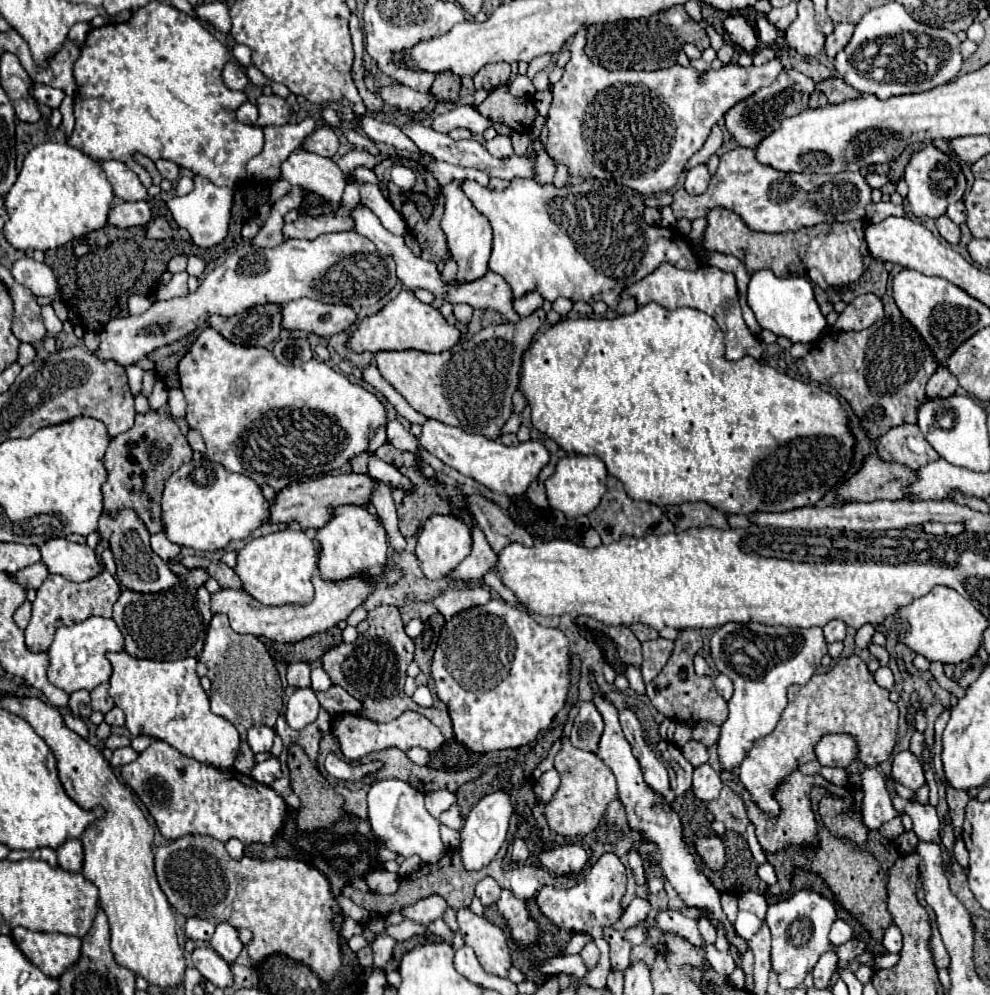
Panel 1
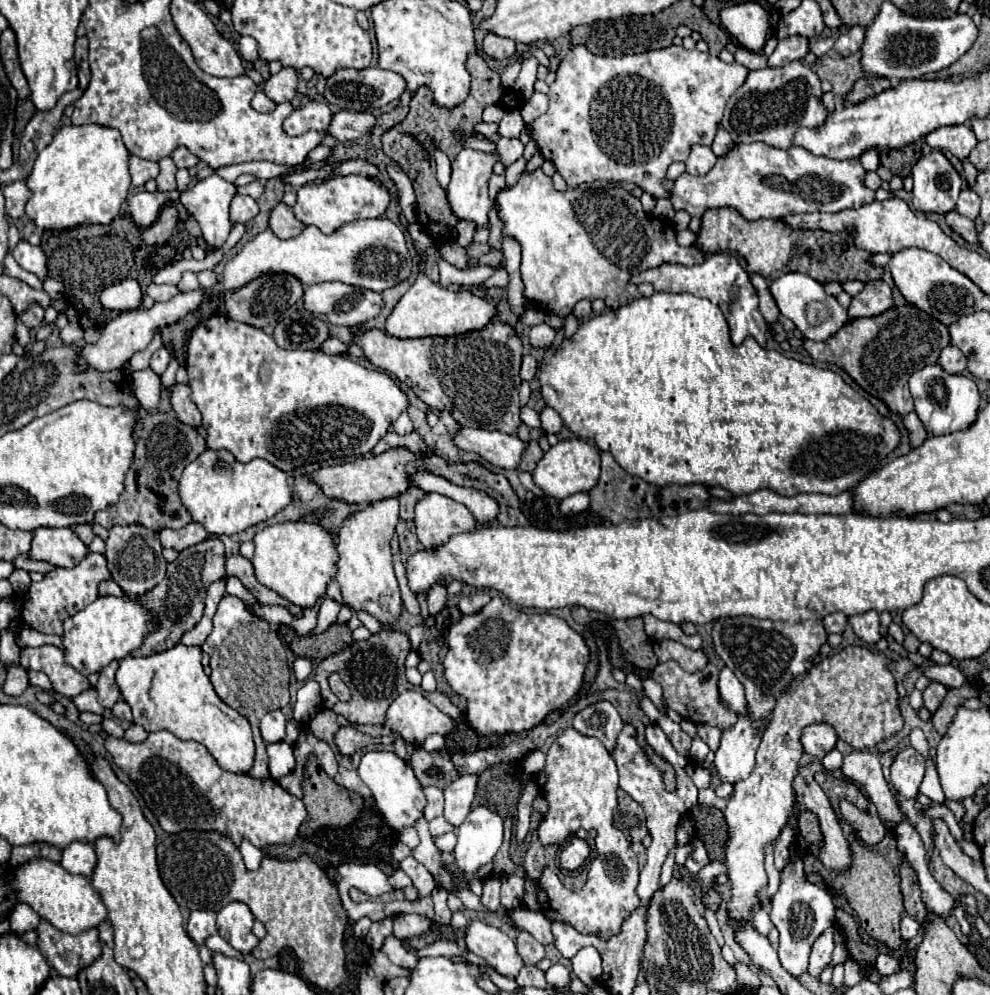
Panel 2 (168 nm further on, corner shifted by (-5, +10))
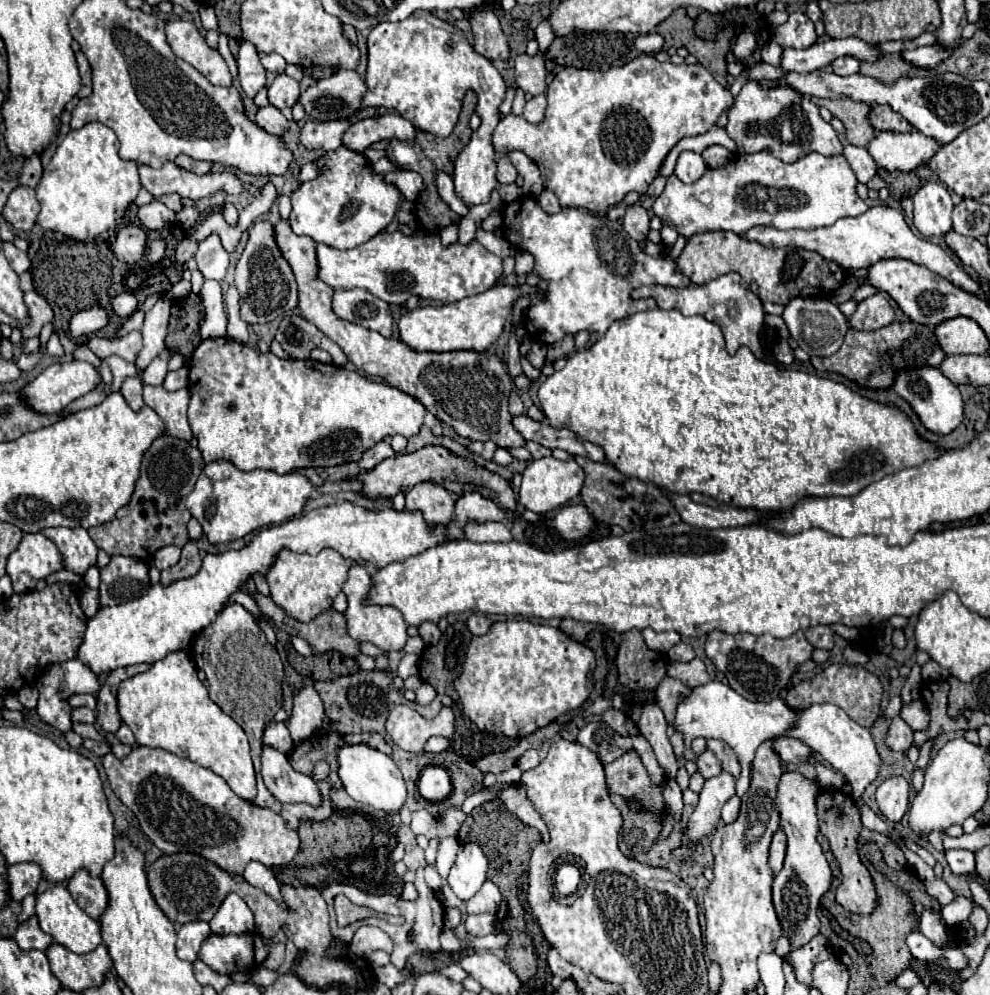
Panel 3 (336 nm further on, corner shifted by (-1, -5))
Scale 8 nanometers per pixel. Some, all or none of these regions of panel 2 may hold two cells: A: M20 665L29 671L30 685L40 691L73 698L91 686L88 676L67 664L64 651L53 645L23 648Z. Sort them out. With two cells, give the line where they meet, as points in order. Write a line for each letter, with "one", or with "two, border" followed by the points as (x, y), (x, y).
A: two, border (29, 671), (31, 669), (41, 671), (50, 681), (53, 691)

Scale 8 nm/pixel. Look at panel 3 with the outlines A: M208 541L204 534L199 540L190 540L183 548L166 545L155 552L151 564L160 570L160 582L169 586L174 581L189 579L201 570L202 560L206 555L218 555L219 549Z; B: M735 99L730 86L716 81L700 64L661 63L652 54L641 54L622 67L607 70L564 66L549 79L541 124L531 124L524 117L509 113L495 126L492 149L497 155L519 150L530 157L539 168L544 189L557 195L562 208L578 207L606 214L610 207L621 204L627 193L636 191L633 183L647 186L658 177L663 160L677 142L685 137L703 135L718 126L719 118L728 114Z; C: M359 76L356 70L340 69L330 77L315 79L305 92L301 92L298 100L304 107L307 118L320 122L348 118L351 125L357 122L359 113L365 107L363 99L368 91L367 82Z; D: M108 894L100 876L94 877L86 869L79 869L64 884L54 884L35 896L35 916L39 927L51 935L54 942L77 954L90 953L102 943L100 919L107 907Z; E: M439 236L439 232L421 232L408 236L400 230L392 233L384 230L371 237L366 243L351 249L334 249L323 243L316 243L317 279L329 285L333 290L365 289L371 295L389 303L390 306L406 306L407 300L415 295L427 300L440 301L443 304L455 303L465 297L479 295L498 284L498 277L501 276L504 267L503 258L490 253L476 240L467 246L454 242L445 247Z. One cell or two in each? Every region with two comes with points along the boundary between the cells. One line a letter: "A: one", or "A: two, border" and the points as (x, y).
A: two, border (182, 548), (177, 562), (160, 570)
B: one
C: one
D: two, border (65, 883), (72, 898), (97, 920)
E: one

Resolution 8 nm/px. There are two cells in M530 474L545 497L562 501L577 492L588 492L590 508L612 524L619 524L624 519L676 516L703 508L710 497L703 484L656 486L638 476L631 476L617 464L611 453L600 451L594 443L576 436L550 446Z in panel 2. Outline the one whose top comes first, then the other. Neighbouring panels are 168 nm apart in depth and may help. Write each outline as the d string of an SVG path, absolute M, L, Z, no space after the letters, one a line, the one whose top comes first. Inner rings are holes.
M575 436L571 440L562 440L550 446L530 474L536 486L544 492L545 497L550 496L562 501L577 492L589 493L589 490L598 483L600 465L600 449L594 443Z
M600 451L600 457L599 480L588 493L590 508L612 524L619 524L624 519L657 519L662 516L676 516L693 509L703 508L709 500L709 491L703 484L656 486L625 472L611 453Z

